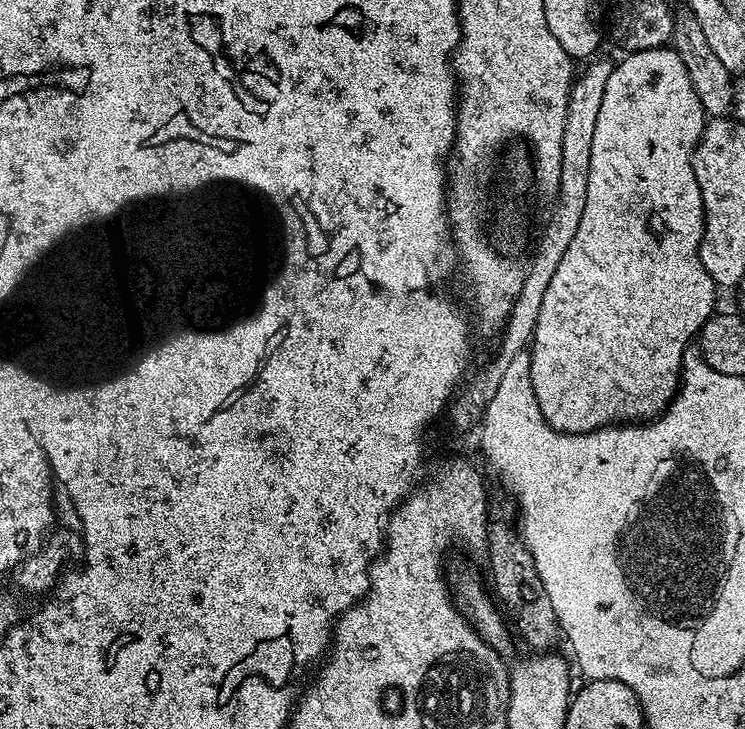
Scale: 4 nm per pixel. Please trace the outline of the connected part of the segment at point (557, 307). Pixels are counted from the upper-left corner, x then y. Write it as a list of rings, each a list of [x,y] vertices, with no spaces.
[[[671,47],[651,48],[641,52],[630,52],[623,57],[625,60],[621,64],[617,63],[613,67],[609,80],[606,82],[606,94],[602,94],[602,110],[598,110],[598,122],[594,122],[594,138],[590,147],[589,185],[586,186],[586,204],[582,212],[582,220],[578,222],[578,230],[575,231],[574,238],[570,241],[570,246],[563,254],[562,260],[558,263],[558,268],[554,270],[554,276],[550,279],[550,284],[543,295],[542,306],[538,311],[537,325],[534,326],[533,336],[530,343],[530,359],[528,361],[528,373],[534,394],[538,398],[538,406],[542,410],[542,418],[554,430],[559,432],[569,432],[570,434],[582,434],[592,432],[595,428],[607,428],[625,422],[648,422],[668,409],[669,404],[676,399],[677,391],[682,383],[682,369],[684,367],[684,354],[689,347],[688,335],[699,333],[700,328],[717,311],[716,295],[718,289],[716,283],[706,274],[706,266],[702,266],[700,261],[700,243],[704,233],[704,207],[702,206],[702,190],[698,190],[698,178],[694,178],[694,166],[692,165],[692,151],[696,149],[700,135],[704,133],[706,123],[706,113],[698,94],[694,94],[694,86],[690,82],[690,74],[686,74],[686,66],[682,66],[682,58]]]

